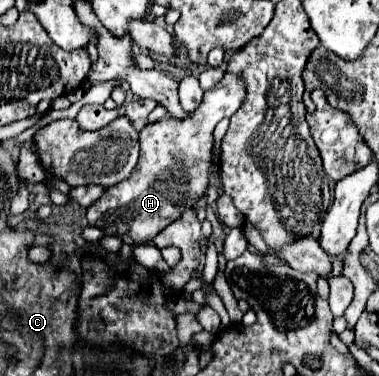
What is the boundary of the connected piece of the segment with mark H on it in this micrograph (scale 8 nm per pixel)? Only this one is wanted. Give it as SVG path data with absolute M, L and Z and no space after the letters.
M226 73L222 81L218 81L212 89L204 93L202 103L198 105L196 111L188 113L184 119L176 117L166 117L156 123L148 123L140 131L140 159L138 165L134 167L132 175L112 187L106 189L106 193L86 211L88 225L98 227L104 231L104 235L128 235L134 243L150 243L162 229L166 229L172 221L182 217L182 213L188 207L194 207L206 193L208 189L208 175L212 167L212 131L222 121L224 117L230 117L238 111L240 103L244 101L244 83L240 77Z

